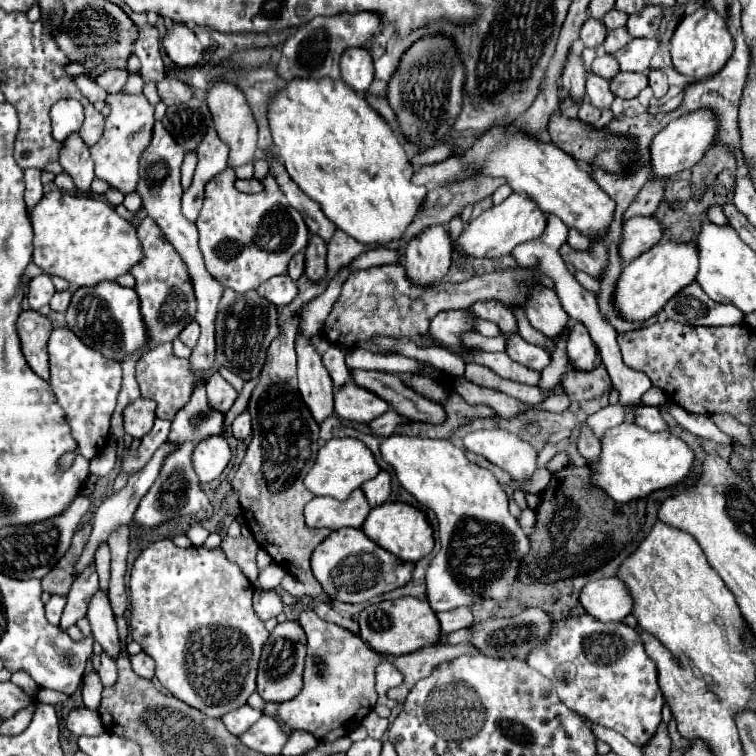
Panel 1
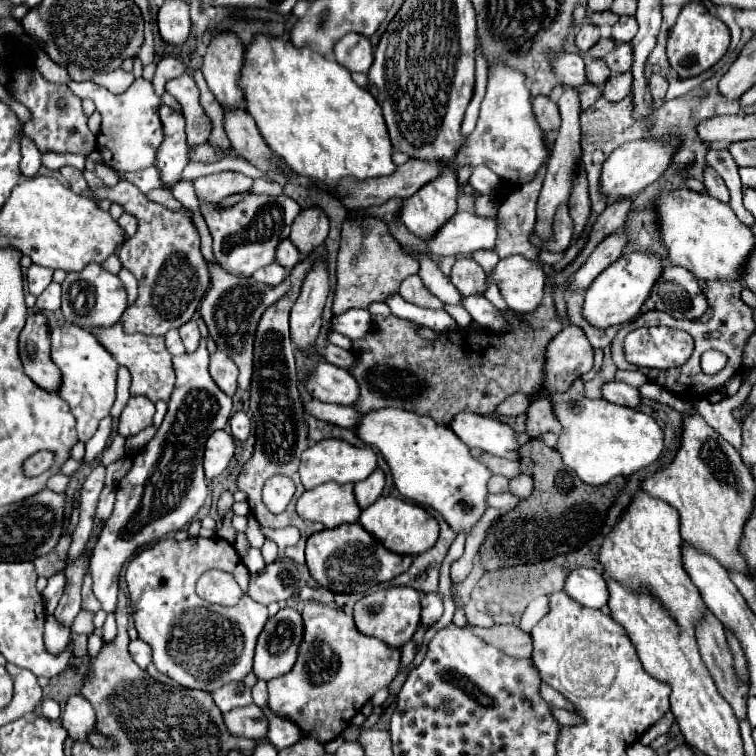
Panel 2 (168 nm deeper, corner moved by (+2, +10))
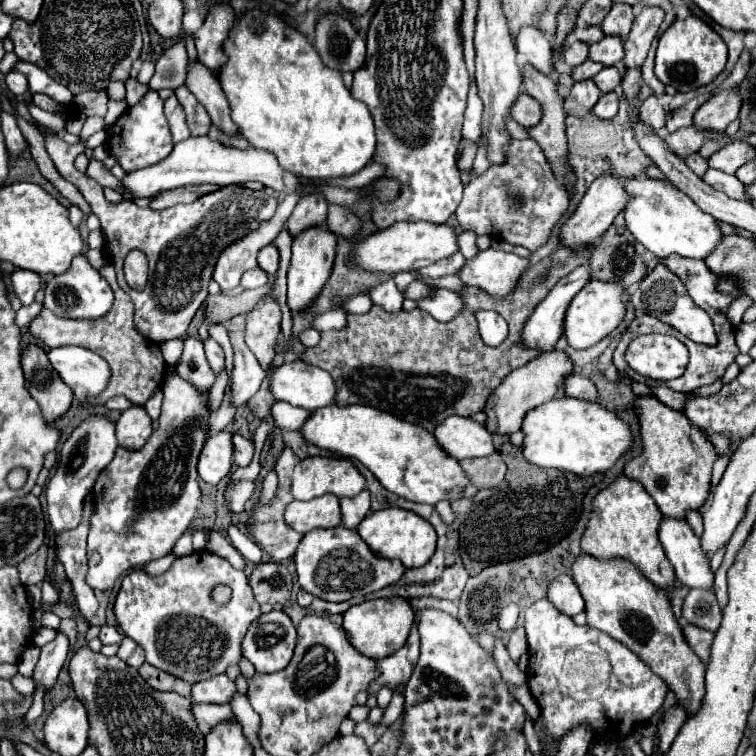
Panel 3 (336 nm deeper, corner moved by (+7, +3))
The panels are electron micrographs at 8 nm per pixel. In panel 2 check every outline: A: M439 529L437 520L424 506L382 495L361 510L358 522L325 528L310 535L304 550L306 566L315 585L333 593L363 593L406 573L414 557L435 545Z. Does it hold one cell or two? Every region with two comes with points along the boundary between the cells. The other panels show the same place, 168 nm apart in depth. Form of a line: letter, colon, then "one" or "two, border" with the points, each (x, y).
A: two, border (358, 521), (385, 547), (398, 554), (410, 554), (413, 558)

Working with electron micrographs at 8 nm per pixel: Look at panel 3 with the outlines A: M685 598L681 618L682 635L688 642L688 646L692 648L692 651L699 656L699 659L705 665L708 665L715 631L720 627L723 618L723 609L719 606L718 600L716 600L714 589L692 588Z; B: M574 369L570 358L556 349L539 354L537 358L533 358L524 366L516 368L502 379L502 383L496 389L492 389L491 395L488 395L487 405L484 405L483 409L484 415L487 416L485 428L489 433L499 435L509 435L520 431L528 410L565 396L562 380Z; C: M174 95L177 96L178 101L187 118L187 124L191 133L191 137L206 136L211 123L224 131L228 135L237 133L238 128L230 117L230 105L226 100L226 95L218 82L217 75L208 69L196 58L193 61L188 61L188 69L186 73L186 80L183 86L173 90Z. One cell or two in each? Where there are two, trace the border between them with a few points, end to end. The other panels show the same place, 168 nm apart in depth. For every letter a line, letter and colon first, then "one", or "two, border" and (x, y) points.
A: two, border (682, 623), (690, 622), (714, 631)
B: one
C: two, border (185, 84), (185, 87), (205, 109), (211, 122)

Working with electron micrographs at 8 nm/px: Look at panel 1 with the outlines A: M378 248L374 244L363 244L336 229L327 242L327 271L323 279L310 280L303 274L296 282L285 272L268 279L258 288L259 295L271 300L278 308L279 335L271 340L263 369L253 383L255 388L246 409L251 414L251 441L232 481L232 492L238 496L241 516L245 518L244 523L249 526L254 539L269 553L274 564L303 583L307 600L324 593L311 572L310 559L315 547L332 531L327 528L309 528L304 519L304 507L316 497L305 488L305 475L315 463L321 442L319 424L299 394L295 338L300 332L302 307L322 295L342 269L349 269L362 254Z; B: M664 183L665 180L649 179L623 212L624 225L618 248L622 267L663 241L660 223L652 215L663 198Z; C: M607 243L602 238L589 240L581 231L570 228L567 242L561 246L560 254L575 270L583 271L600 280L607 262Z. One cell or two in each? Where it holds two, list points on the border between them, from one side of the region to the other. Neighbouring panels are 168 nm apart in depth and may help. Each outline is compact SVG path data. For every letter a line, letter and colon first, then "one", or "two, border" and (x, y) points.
A: two, border (296, 282), (294, 297), (278, 308)
B: two, border (651, 216), (631, 217), (624, 222)
C: two, border (591, 241), (584, 250), (578, 250), (566, 243)

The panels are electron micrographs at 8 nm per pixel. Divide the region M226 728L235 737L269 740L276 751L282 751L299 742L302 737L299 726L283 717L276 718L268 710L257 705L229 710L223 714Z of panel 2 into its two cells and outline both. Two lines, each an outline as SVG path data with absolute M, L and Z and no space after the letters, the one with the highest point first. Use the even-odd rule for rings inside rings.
M257 705L241 707L229 710L223 714L226 728L235 737L256 739L265 741L269 732L268 717Z
M263 710L263 713L268 717L269 722L267 740L272 743L276 751L282 751L299 742L302 733L298 725L283 717L276 718L268 710Z

